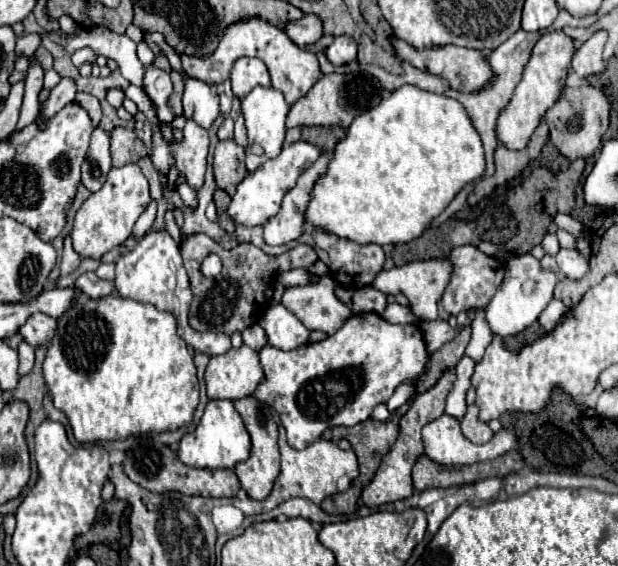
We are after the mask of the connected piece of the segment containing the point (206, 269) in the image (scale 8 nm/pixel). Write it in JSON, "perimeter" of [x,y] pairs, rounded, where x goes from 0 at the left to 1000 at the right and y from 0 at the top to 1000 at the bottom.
{"perimeter":[[[338,449],[325,466],[325,481],[335,491],[350,491],[359,477],[359,463],[350,449]]]}

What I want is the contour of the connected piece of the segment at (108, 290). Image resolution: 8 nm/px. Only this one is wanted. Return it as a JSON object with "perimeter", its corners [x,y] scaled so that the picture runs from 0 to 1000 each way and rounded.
{"perimeter":[[[139,481],[123,495],[123,505],[149,530],[162,530],[168,523],[178,523],[188,516],[184,502],[175,495],[162,495],[152,481]]]}

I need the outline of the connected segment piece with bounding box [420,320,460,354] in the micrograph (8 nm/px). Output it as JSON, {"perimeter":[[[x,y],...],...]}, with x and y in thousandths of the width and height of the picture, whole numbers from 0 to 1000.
{"perimeter":[[[706,565],[706,569],[683,569],[680,572],[683,583],[686,583],[686,597],[689,597],[689,608],[693,608],[693,622],[706,622],[715,608],[728,604],[731,597],[741,594],[744,580],[728,580],[725,569],[718,565]]]}

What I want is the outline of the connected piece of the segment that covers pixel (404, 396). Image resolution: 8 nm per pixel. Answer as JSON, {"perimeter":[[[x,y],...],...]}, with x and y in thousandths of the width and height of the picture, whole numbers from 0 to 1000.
{"perimeter":[[[654,678],[654,682],[644,682],[641,693],[634,696],[634,703],[625,710],[625,721],[634,728],[641,728],[663,700],[667,700],[667,689],[670,689],[670,678]]]}

